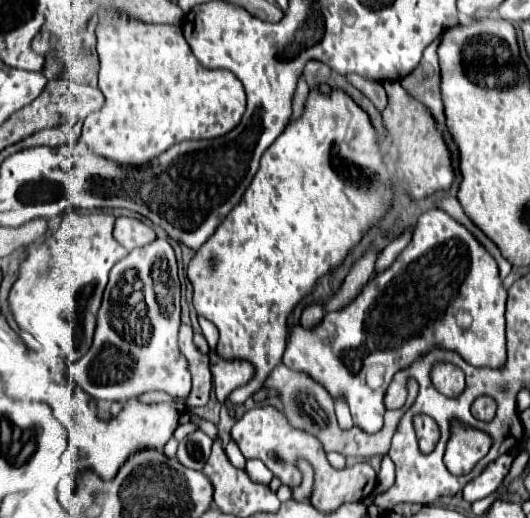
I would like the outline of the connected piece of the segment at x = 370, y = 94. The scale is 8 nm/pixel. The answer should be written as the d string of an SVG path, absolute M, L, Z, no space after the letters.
M346 75L346 79L358 91L362 91L376 105L378 111L384 111L384 107L386 107L386 91L384 91L380 81L366 81L364 77L358 77L358 75Z

